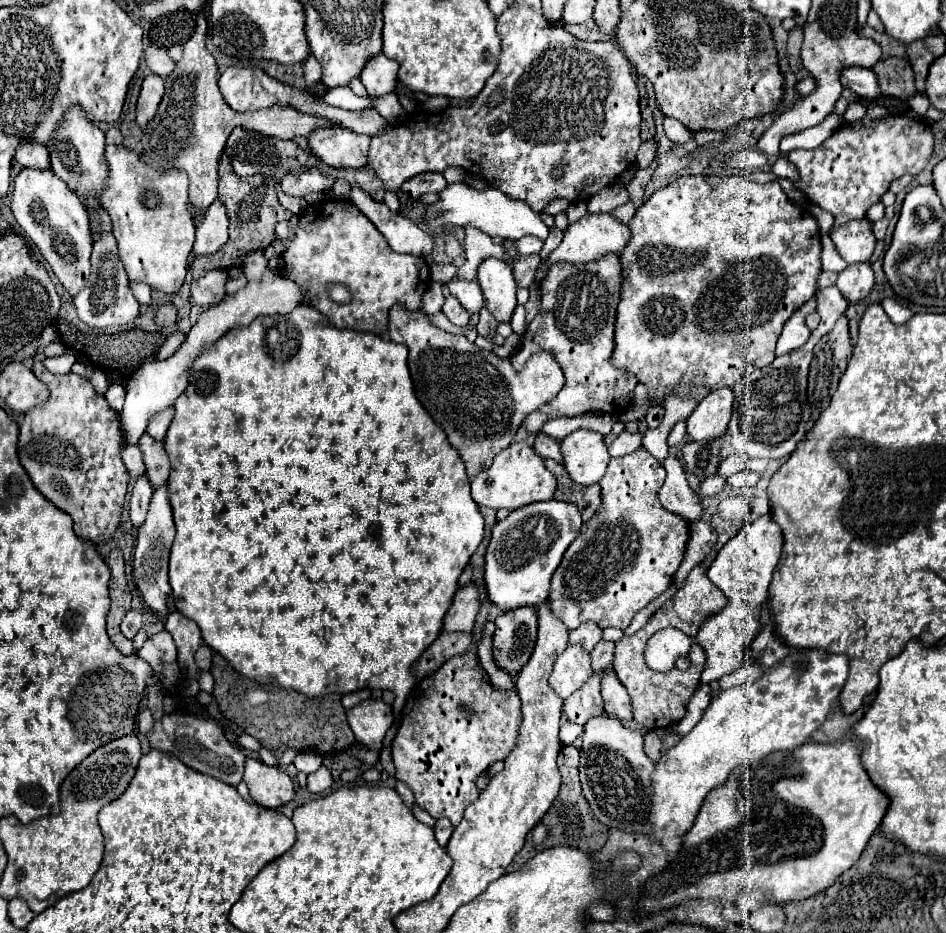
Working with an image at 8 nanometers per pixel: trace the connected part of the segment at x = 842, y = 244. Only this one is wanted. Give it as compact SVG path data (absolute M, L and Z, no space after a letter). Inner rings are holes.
M866 218L842 224L840 228L836 228L830 234L830 238L836 244L838 254L848 264L870 262L874 248L876 248L876 236L874 236L870 222Z

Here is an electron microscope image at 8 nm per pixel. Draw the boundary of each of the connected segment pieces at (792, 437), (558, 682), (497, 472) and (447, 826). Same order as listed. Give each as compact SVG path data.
M836 286L820 290L816 310L822 320L820 326L812 332L810 340L804 346L776 358L770 366L746 374L734 386L734 416L730 420L728 432L736 452L746 454L748 458L768 458L768 460L780 460L794 452L798 442L806 436L810 420L810 408L806 400L806 378L812 360L812 348L816 346L820 336L832 330L834 322L846 312L846 308L848 302L844 300L844 296Z
M566 646L566 650L556 658L554 670L548 678L550 686L556 690L556 694L564 700L576 690L586 684L586 680L594 674L590 666L590 652L576 646Z
M526 442L510 444L504 452L496 456L492 466L478 476L472 478L472 498L478 506L488 506L494 510L506 508L508 512L534 504L534 502L546 502L552 500L556 490L554 476L544 468L544 460L534 452L532 446Z
M448 818L436 820L434 832L436 832L436 840L438 840L438 844L440 844L442 848L448 844L448 840L450 840L450 836L452 836L452 830L454 830L454 826L452 826L452 822L450 822Z

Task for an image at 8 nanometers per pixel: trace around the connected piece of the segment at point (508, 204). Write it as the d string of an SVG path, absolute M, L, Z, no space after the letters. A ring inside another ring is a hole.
M450 184L442 194L440 202L426 206L426 224L434 230L448 230L456 226L474 226L490 236L502 236L502 238L524 238L524 236L538 236L540 240L548 238L550 228L544 224L540 212L534 212L524 204L522 200L512 200L510 196L504 196L504 192L498 192L496 188L488 186L486 190L470 188L468 184Z

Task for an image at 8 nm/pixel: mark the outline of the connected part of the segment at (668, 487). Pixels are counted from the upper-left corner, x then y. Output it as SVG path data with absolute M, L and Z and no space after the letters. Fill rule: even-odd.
M670 456L664 462L664 470L666 470L666 482L658 490L658 498L662 506L668 512L674 512L676 516L688 522L696 520L702 514L702 504L700 498L690 490L680 462L674 456Z

